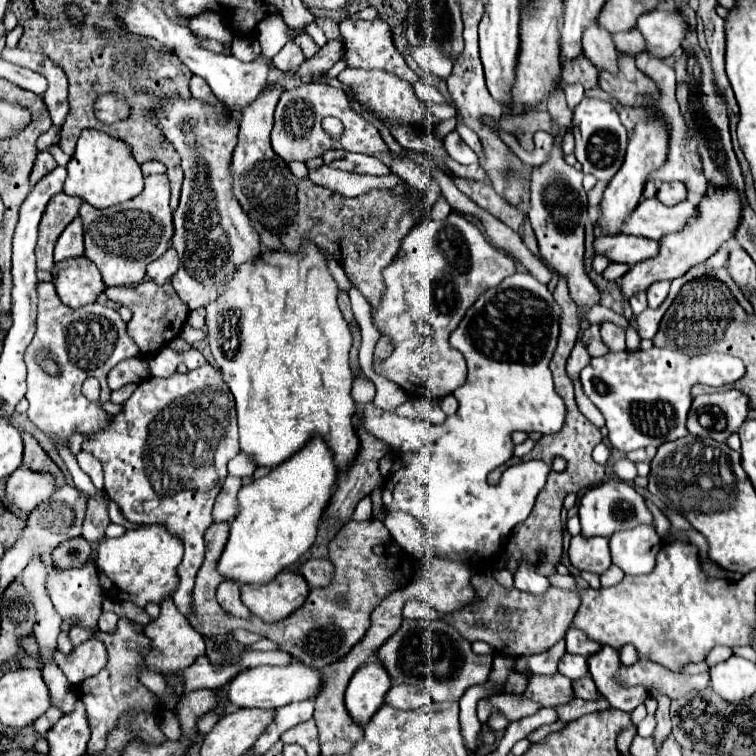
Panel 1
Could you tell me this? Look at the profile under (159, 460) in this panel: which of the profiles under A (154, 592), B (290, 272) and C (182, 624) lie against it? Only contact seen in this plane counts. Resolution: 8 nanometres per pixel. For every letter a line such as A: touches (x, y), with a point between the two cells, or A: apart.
A: touches (182, 544)
B: touches (234, 404)
C: touches (177, 608)

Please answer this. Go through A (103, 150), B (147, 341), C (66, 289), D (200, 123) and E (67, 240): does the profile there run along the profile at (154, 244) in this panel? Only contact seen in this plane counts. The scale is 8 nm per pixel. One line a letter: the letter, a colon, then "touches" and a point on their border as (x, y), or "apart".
A: touches (119, 202)
B: touches (119, 286)
C: touches (96, 268)
D: touches (173, 229)
E: touches (83, 234)

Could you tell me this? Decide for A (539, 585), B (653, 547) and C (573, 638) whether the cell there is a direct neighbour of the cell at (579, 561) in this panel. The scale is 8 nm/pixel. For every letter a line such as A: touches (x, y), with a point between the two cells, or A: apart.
A: apart
B: touches (610, 550)
C: apart

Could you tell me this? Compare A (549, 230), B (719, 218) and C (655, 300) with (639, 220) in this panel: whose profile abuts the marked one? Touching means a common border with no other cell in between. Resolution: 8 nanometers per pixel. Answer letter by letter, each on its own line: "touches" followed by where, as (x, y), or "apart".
A: apart
B: touches (685, 224)
C: apart

